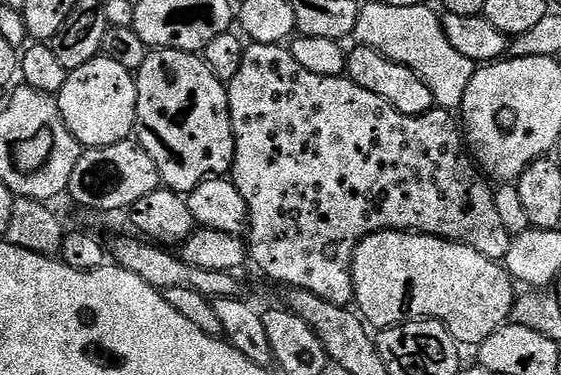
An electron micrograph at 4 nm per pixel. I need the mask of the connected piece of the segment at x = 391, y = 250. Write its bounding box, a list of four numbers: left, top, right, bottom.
[350,230,516,346]

